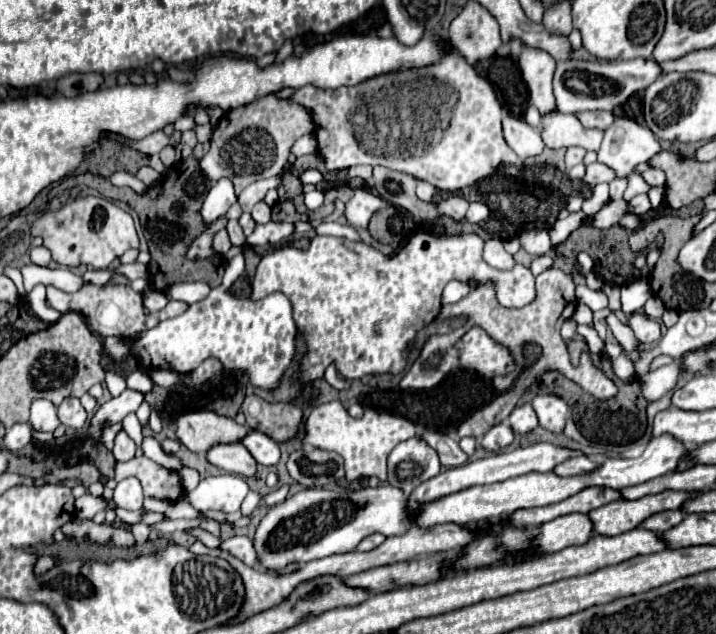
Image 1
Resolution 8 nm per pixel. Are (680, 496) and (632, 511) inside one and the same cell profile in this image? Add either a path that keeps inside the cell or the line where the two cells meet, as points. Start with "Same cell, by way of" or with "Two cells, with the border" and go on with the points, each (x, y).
Same cell, by way of (643, 504)

